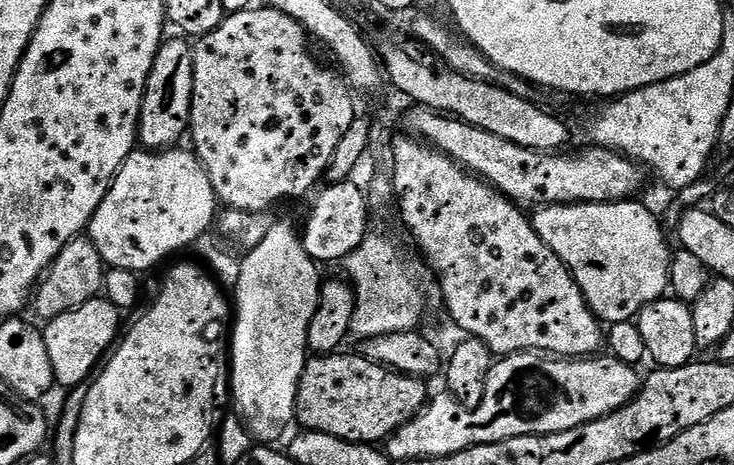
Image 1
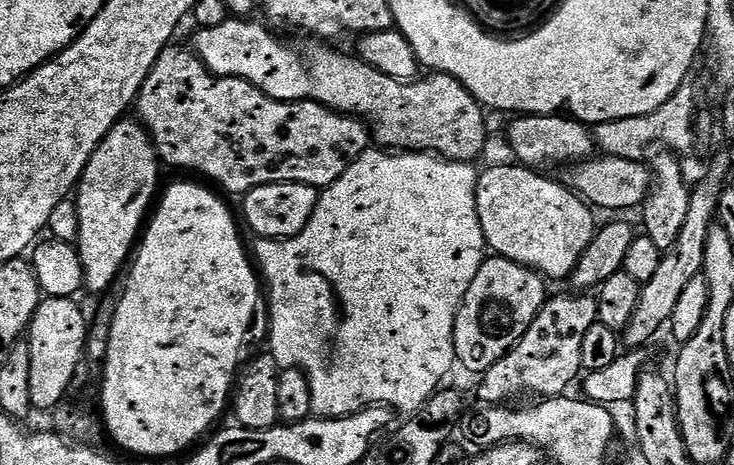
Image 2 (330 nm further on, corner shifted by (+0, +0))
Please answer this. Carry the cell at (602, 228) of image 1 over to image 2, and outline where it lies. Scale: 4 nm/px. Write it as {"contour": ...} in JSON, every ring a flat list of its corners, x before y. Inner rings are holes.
{"contour":[[519,163,496,164,493,168,480,172,480,181,476,184,476,209,482,222,485,245,493,253,504,256,524,265,534,268,549,281,571,277,576,269,576,263,596,237,598,223,597,213,585,201,581,200,571,188,565,186,559,179,547,180,547,175]]}

